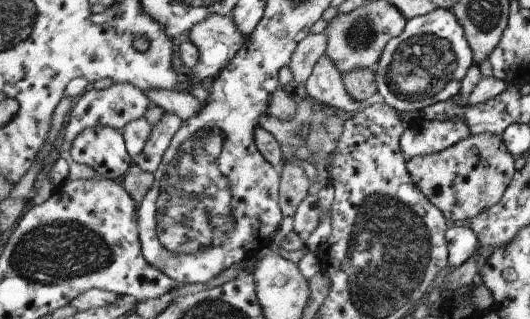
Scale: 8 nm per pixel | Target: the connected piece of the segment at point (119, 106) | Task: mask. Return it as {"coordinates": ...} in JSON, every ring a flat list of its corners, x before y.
{"coordinates":[[114,83,108,89,100,91,90,88,89,91,76,100,67,115,63,128,65,131,61,156,69,157,74,140,84,130,100,125,112,126,123,130,123,128,126,128,126,124,130,124,130,122,134,122,138,118,145,118,146,112,150,110,151,103,146,93,129,83]]}

